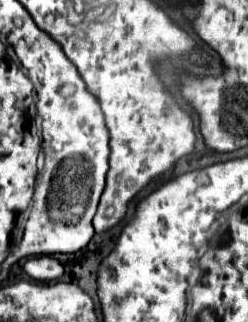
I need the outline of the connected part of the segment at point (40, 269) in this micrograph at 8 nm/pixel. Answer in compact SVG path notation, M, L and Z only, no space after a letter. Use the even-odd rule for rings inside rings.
M34 256L34 258L26 260L24 272L38 282L54 282L64 274L64 268L52 256Z

